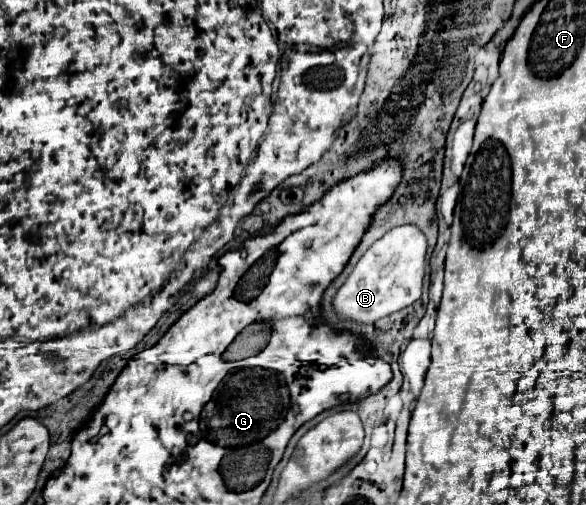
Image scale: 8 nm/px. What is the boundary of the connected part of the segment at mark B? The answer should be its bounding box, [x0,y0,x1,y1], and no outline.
[333,224,427,322]

